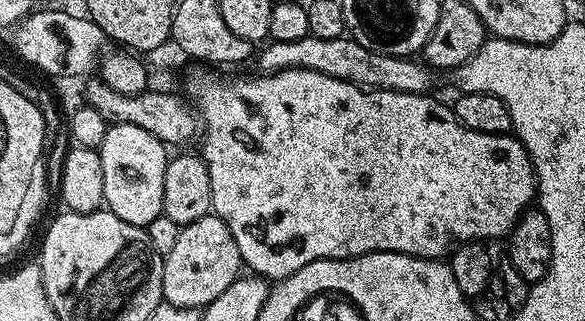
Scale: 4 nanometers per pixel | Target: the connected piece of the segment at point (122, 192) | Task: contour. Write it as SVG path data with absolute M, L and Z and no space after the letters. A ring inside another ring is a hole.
M114 124L107 130L99 151L103 162L104 207L123 218L123 222L131 222L131 226L148 229L149 224L163 214L163 174L167 174L171 159L170 153L165 153L168 152L166 145L162 144L159 138L155 138L155 134L139 130L139 126Z

